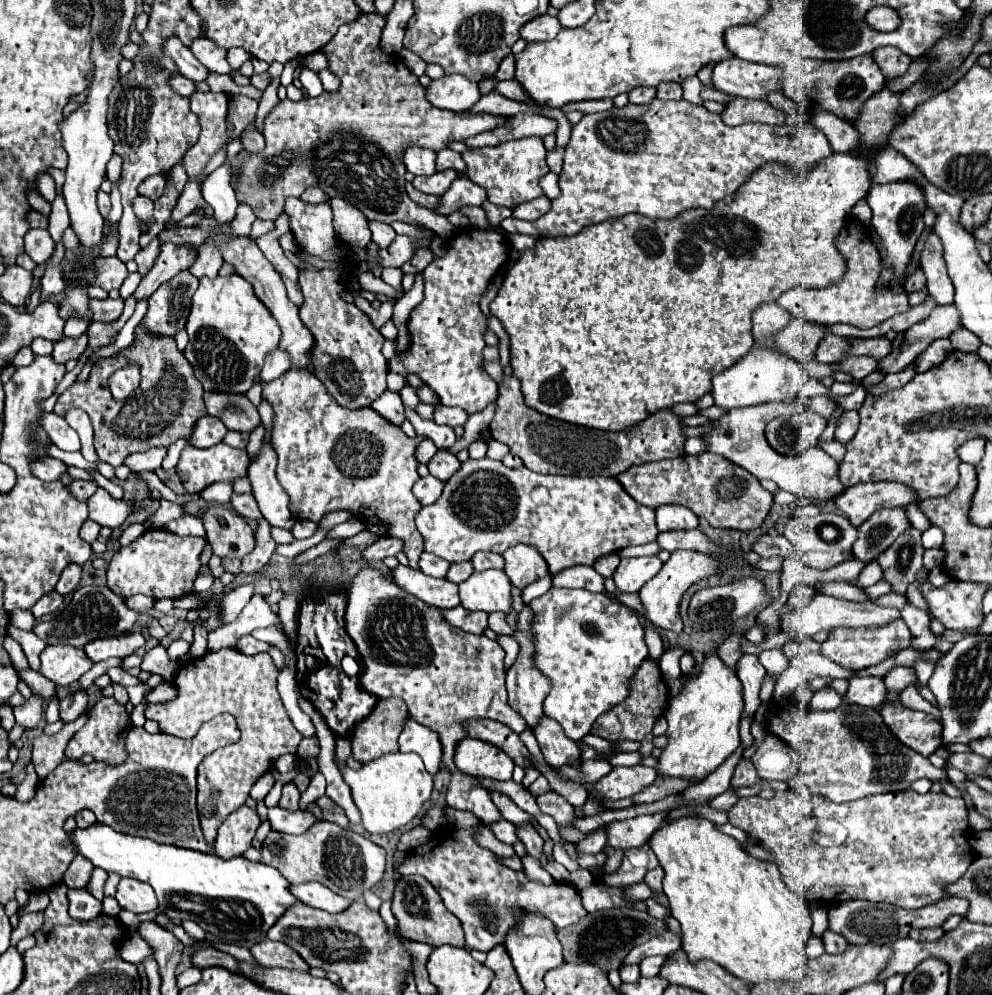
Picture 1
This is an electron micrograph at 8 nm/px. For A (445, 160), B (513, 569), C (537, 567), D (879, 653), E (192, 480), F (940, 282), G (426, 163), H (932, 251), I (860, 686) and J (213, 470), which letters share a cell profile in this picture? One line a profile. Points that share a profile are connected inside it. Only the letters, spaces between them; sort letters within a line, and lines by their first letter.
A
B C
D
E J
F H
G
I

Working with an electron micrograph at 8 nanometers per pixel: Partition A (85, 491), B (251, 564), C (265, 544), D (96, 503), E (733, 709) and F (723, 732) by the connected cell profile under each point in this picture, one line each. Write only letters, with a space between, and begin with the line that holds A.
A
B C
D
E F

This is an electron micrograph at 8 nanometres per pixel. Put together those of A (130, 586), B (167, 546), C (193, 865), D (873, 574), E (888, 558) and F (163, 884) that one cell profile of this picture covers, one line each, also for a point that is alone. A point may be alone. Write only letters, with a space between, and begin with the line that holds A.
A B
C F
D
E

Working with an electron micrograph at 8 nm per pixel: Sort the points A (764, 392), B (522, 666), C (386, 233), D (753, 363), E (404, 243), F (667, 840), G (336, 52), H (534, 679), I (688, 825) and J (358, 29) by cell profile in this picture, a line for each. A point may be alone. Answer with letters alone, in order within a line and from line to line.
A D
B H
C
E
F I
G J

